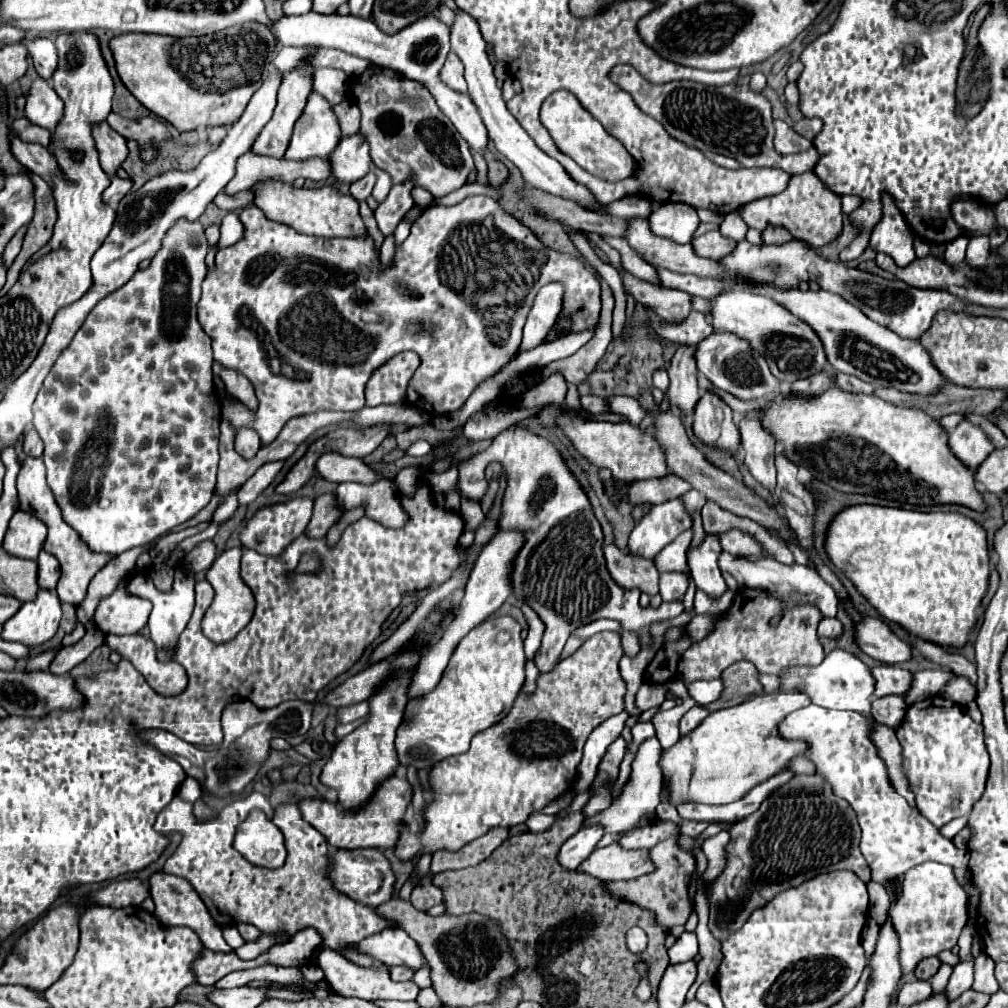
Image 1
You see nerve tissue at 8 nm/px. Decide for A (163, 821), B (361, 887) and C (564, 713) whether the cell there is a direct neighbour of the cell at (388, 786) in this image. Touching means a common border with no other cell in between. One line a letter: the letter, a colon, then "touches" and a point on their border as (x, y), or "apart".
A: touches (316, 829)
B: touches (346, 849)
C: touches (399, 837)

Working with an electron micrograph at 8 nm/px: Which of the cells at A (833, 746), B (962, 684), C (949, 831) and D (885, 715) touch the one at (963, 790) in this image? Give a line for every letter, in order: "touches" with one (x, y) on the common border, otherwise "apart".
A: touches (926, 818)
B: touches (951, 701)
C: touches (952, 819)
D: touches (904, 714)

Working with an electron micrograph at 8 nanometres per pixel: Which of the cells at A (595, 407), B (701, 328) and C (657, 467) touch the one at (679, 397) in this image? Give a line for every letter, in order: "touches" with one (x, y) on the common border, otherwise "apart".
A: apart
B: touches (687, 343)
C: apart

